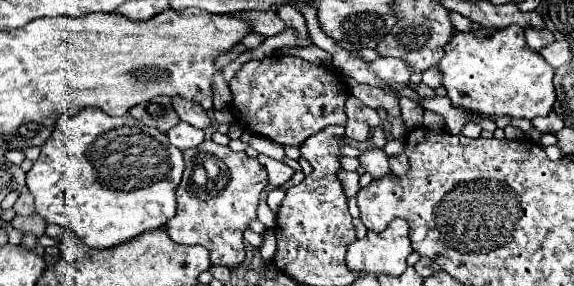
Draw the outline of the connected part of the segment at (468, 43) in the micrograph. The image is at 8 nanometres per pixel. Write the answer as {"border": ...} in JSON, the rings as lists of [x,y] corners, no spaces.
{"border":[[[517,24],[503,30],[479,28],[475,32],[455,32],[443,50],[445,56],[439,62],[439,70],[443,72],[447,96],[451,98],[453,106],[461,106],[467,112],[483,116],[513,116],[527,120],[533,120],[535,116],[547,116],[551,112],[555,102],[553,68],[549,68],[549,64],[545,64],[537,52],[527,48],[523,28],[517,28]]]}

